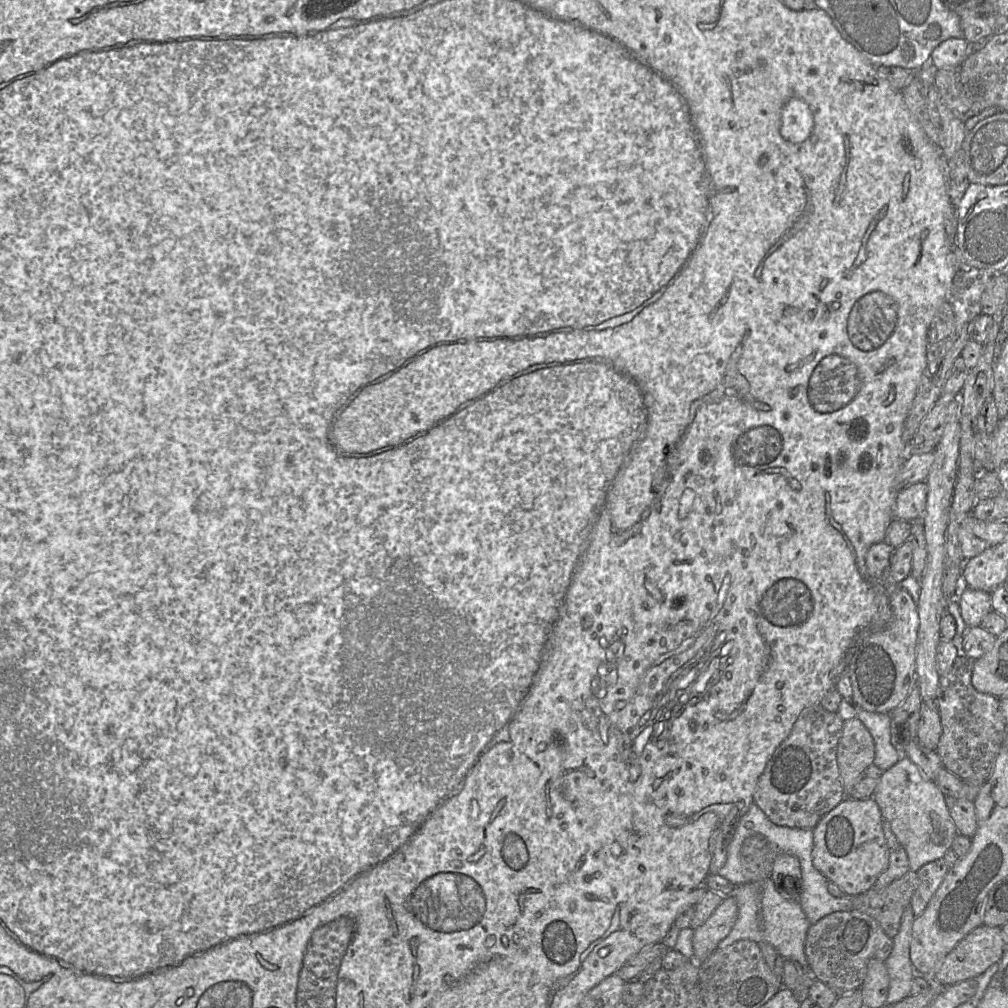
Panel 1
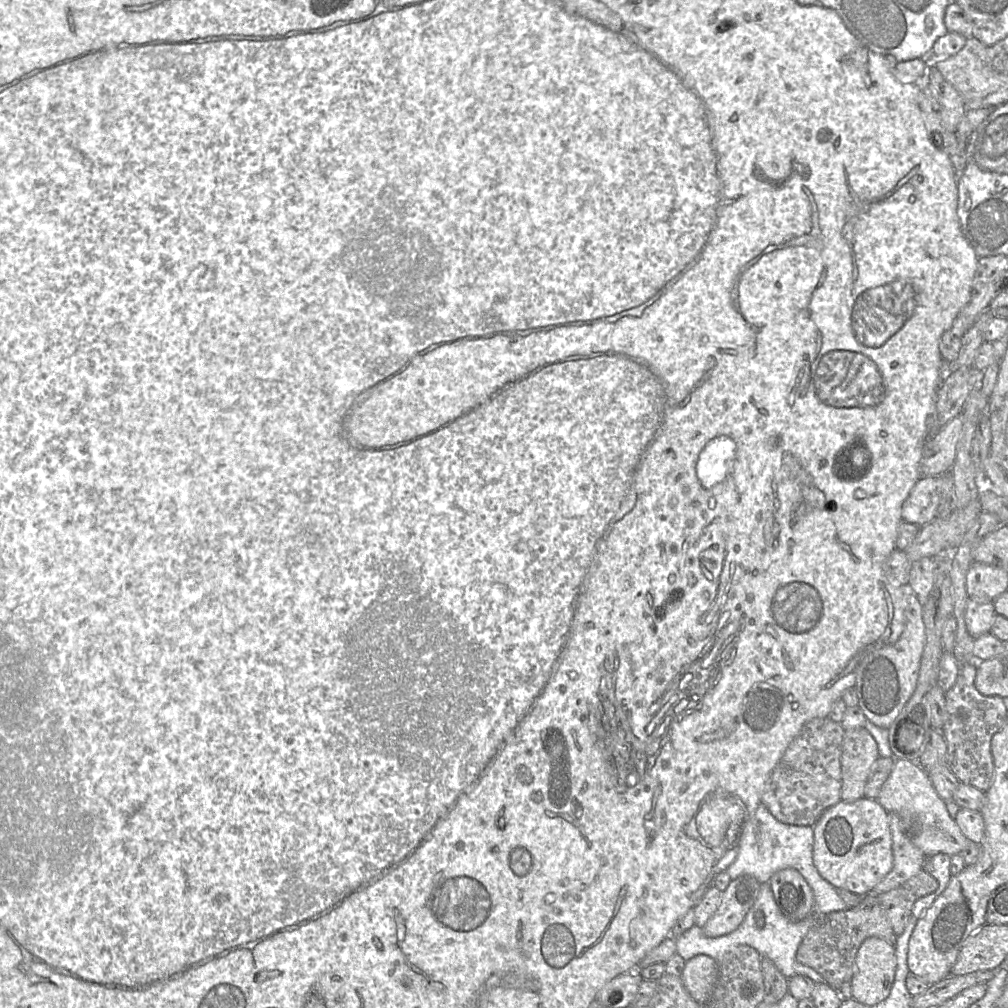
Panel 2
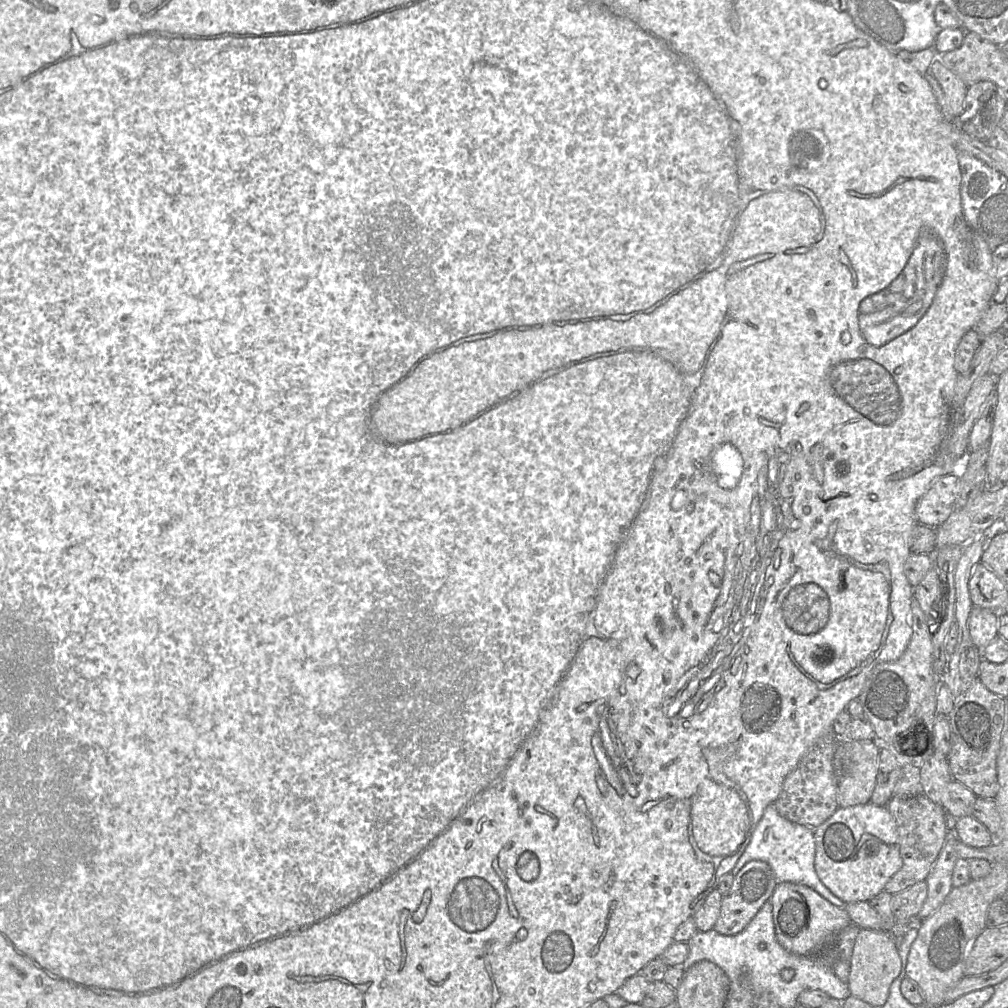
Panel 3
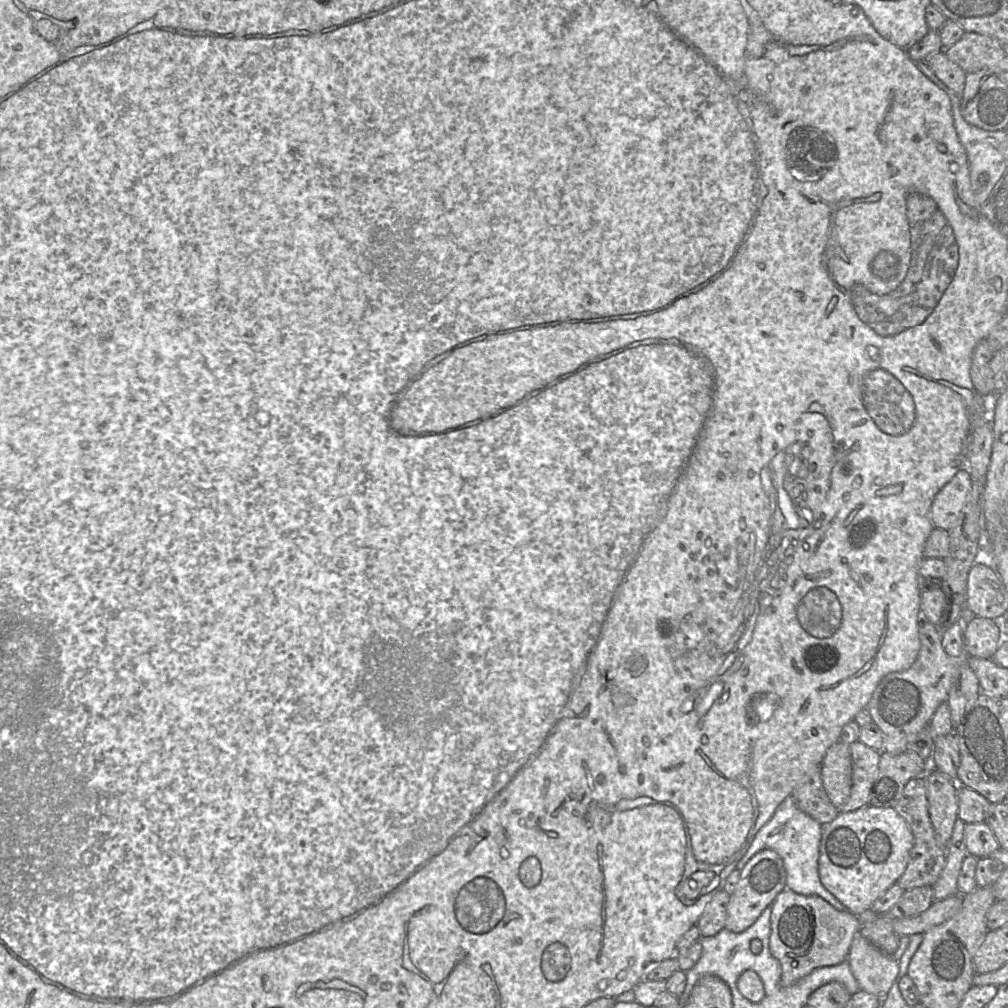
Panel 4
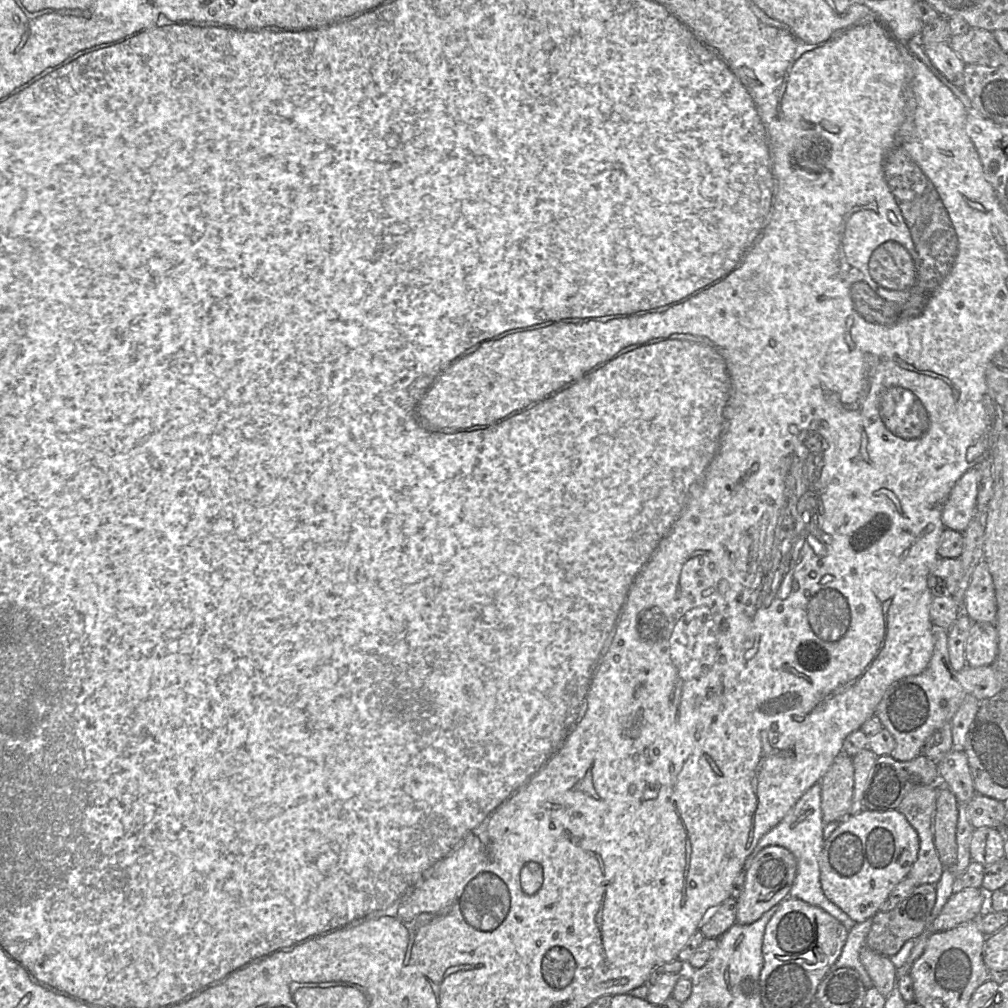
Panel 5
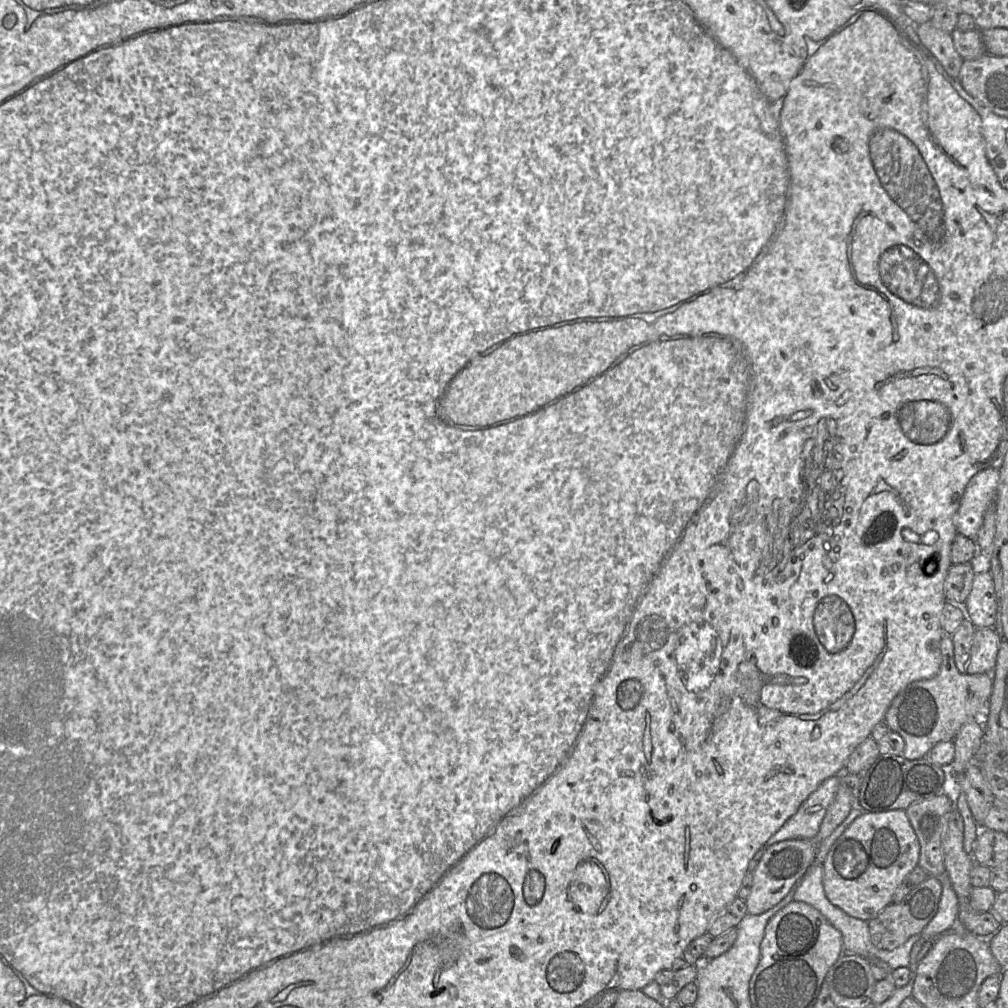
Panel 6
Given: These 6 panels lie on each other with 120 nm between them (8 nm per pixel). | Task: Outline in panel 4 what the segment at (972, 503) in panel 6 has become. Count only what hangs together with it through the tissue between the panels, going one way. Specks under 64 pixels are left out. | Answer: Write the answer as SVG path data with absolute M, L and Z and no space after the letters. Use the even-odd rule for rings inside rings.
M960 470L935 495L930 509L934 528L948 531L956 525L971 486L970 474Z

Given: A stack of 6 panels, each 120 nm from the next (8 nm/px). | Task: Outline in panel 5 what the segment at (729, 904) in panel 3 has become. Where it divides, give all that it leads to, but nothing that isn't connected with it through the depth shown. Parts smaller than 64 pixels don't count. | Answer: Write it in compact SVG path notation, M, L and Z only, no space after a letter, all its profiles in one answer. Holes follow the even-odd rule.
M767 846L753 860L745 873L744 889L737 901L736 923L748 925L789 897L797 872L797 862L793 854L781 846Z

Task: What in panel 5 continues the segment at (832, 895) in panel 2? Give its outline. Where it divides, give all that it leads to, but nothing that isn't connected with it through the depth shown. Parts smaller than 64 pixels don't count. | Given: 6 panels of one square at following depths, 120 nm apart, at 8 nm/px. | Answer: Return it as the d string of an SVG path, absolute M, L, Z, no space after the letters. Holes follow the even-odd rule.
M816 783L802 795L784 818L758 841L753 851L745 860L742 870L746 872L758 853L767 846L781 846L788 849L797 862L796 877L791 886L789 897L800 899L810 905L823 909L850 931L856 922L829 901L821 889L820 855L824 845L823 828L821 785L820 783Z

